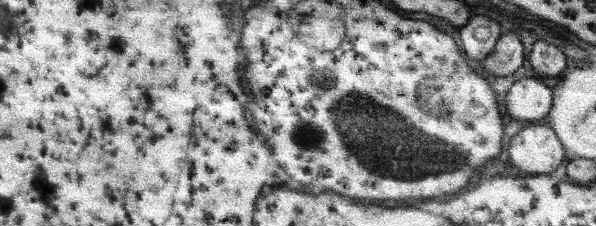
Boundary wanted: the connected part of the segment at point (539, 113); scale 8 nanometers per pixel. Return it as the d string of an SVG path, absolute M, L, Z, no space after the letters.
M521 78L512 83L505 95L508 116L517 120L539 120L548 113L552 92L540 78Z

